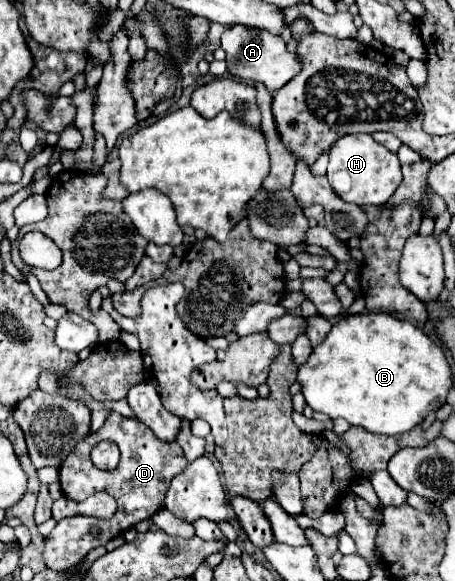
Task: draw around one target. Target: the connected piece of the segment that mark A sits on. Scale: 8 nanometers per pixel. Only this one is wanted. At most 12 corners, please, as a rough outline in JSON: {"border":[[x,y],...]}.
{"border":[[231,25],[227,71],[277,91],[301,71],[285,41]]}

